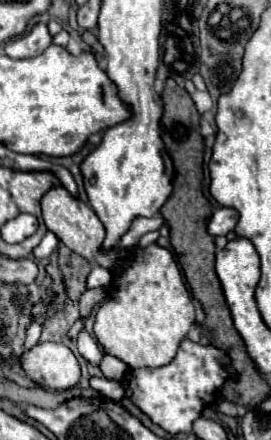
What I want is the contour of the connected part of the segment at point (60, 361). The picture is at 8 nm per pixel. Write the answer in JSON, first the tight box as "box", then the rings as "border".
{"box":[21,342,81,390],"border":[[[39,342],[21,356],[27,376],[41,388],[69,390],[81,380],[81,368],[75,354],[59,342]]]}

